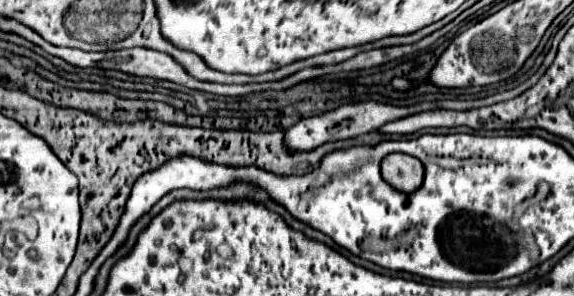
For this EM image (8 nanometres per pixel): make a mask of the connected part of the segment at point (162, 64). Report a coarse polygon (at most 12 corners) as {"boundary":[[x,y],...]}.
{"boundary":[[42,47],[74,67],[116,69],[188,89],[238,97],[248,85],[196,83],[176,61],[144,47],[86,53]]}

